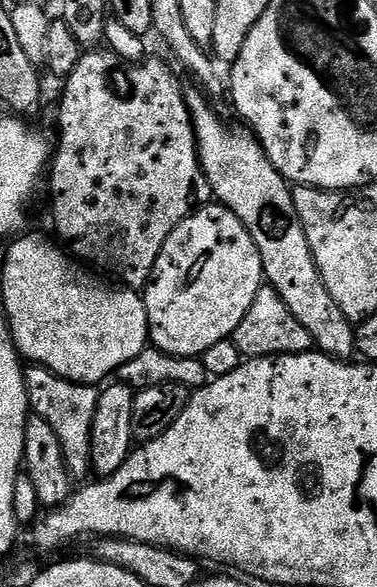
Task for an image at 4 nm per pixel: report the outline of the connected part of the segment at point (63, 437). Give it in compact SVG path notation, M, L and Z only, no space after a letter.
M29 364L24 370L24 386L28 392L28 408L33 414L46 423L58 434L58 443L62 443L62 459L66 463L66 471L72 478L89 476L92 473L92 456L90 455L90 427L94 427L94 407L98 407L100 389L95 385L83 385L71 382L70 379L60 378L52 370L44 366Z

